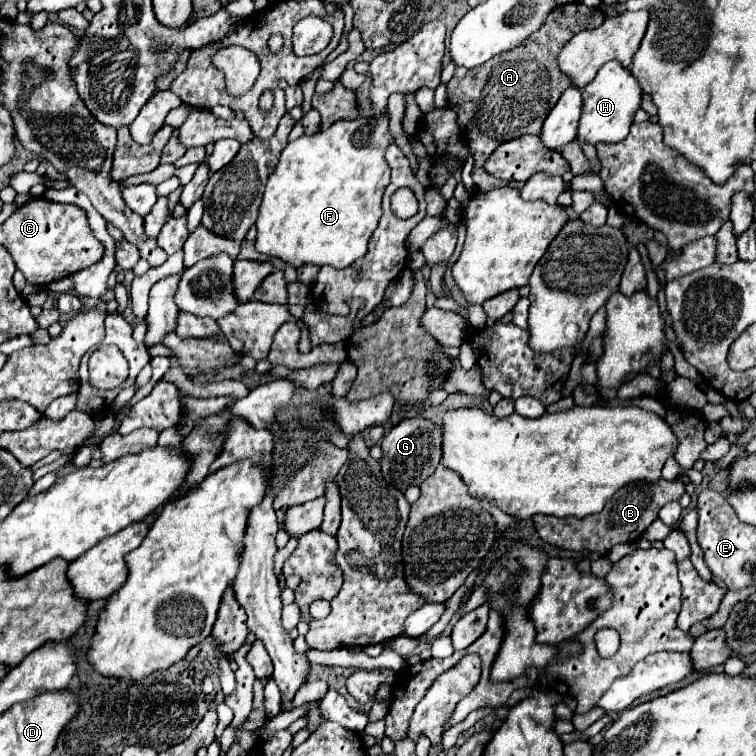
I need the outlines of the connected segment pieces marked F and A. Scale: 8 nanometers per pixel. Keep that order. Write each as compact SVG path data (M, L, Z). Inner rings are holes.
M385 113L385 117L359 117L359 119L353 119L353 121L335 121L325 133L315 133L315 135L301 135L297 141L289 143L281 157L279 157L279 163L275 167L275 171L269 175L269 181L265 185L265 193L263 193L263 201L261 201L261 207L259 207L259 217L257 217L257 241L255 241L255 247L259 253L267 253L267 255L273 255L273 257L281 257L285 263L293 265L295 269L305 265L305 263L311 263L311 265L331 265L331 267L337 267L337 269L343 269L343 267L349 267L355 259L363 257L367 253L367 241L369 237L373 235L379 219L381 219L381 199L383 199L383 191L385 187L389 185L389 165L385 161L385 149L389 147L389 143L395 143L391 131L389 131L389 115Z
M581 1L559 5L549 13L543 29L527 37L517 49L489 59L479 69L455 69L455 75L447 83L447 107L459 117L461 135L473 153L475 167L483 167L487 157L503 141L527 133L541 133L545 117L561 93L571 85L569 75L559 71L559 51L573 35L583 29L599 27L603 21L605 11L601 11L601 7L587 7Z

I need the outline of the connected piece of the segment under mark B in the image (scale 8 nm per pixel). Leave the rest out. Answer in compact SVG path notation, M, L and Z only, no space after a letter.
M661 479L657 485L639 481L639 483L627 485L621 491L617 491L601 513L589 515L583 519L577 519L577 517L561 519L561 517L553 517L553 515L535 515L533 519L535 519L539 537L551 545L571 549L571 551L591 549L601 555L607 555L607 551L617 543L637 541L643 535L643 531L657 519L659 509L663 505L667 505L669 501L679 501L679 497L683 493L685 493L685 483L681 479L671 479L671 481Z

